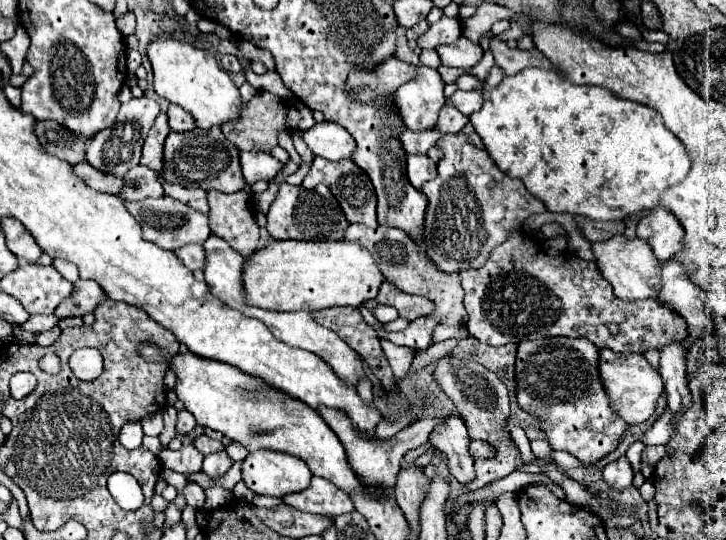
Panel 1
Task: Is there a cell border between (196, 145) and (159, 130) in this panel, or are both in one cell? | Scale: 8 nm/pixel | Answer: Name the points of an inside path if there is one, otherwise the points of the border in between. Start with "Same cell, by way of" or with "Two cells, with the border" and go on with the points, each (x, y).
Two cells, with the border (162, 179), (162, 153), (164, 150), (164, 143), (166, 137), (171, 132)

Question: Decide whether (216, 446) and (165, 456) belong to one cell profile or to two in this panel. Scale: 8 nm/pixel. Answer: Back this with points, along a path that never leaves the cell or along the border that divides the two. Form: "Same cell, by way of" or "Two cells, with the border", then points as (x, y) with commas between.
Two cells, with the border (204, 435), (199, 436), (193, 442), (195, 448), (197, 448), (197, 450), (204, 455)

